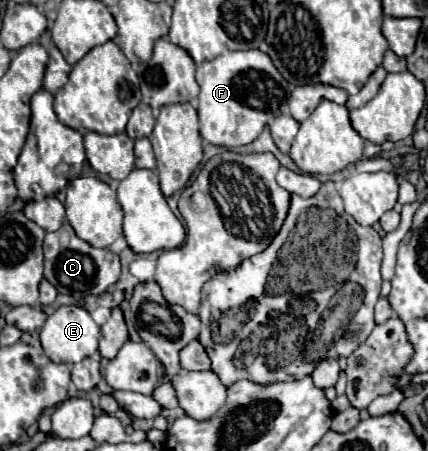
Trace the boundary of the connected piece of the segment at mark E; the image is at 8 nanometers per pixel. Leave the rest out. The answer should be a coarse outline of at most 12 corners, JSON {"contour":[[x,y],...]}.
{"contour":[[59,307],[41,327],[53,363],[97,353],[99,327],[83,307]]}

